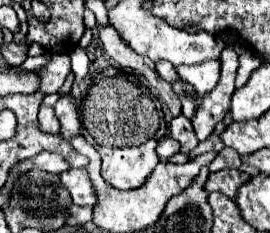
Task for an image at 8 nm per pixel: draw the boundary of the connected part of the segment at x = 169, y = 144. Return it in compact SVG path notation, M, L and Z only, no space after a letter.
M170 136L162 138L162 140L158 142L158 146L156 146L156 154L158 154L158 158L160 158L160 160L170 158L170 156L172 156L172 154L176 154L178 150L180 150L178 140L174 140L174 138L170 138Z

